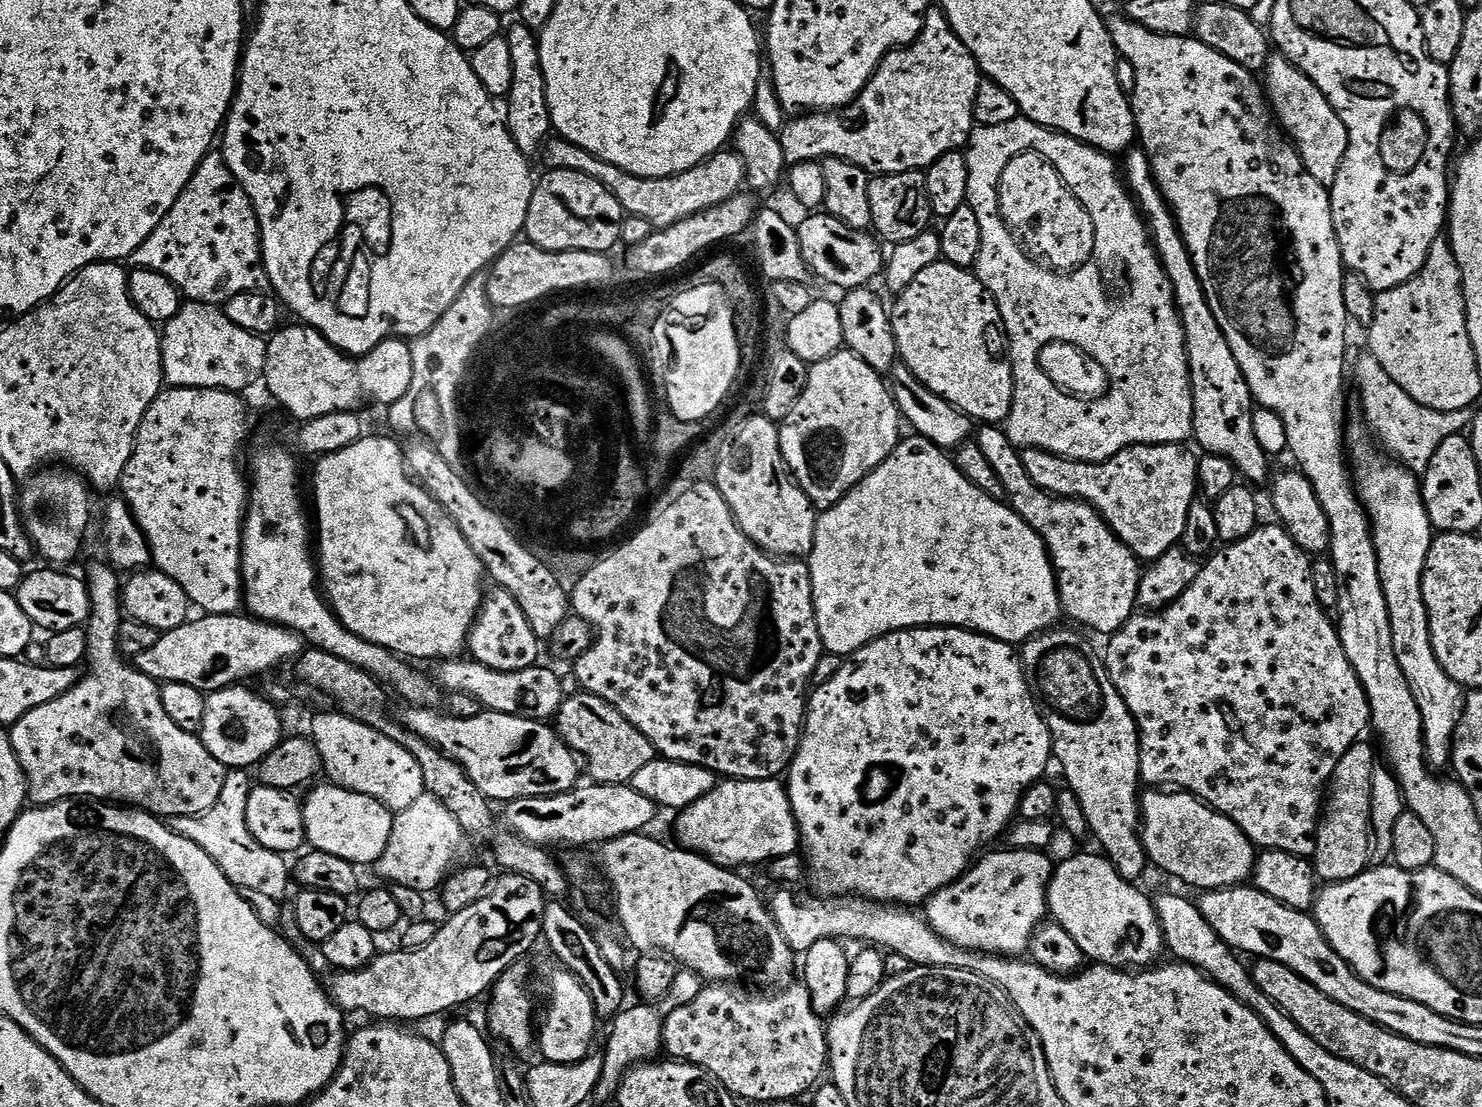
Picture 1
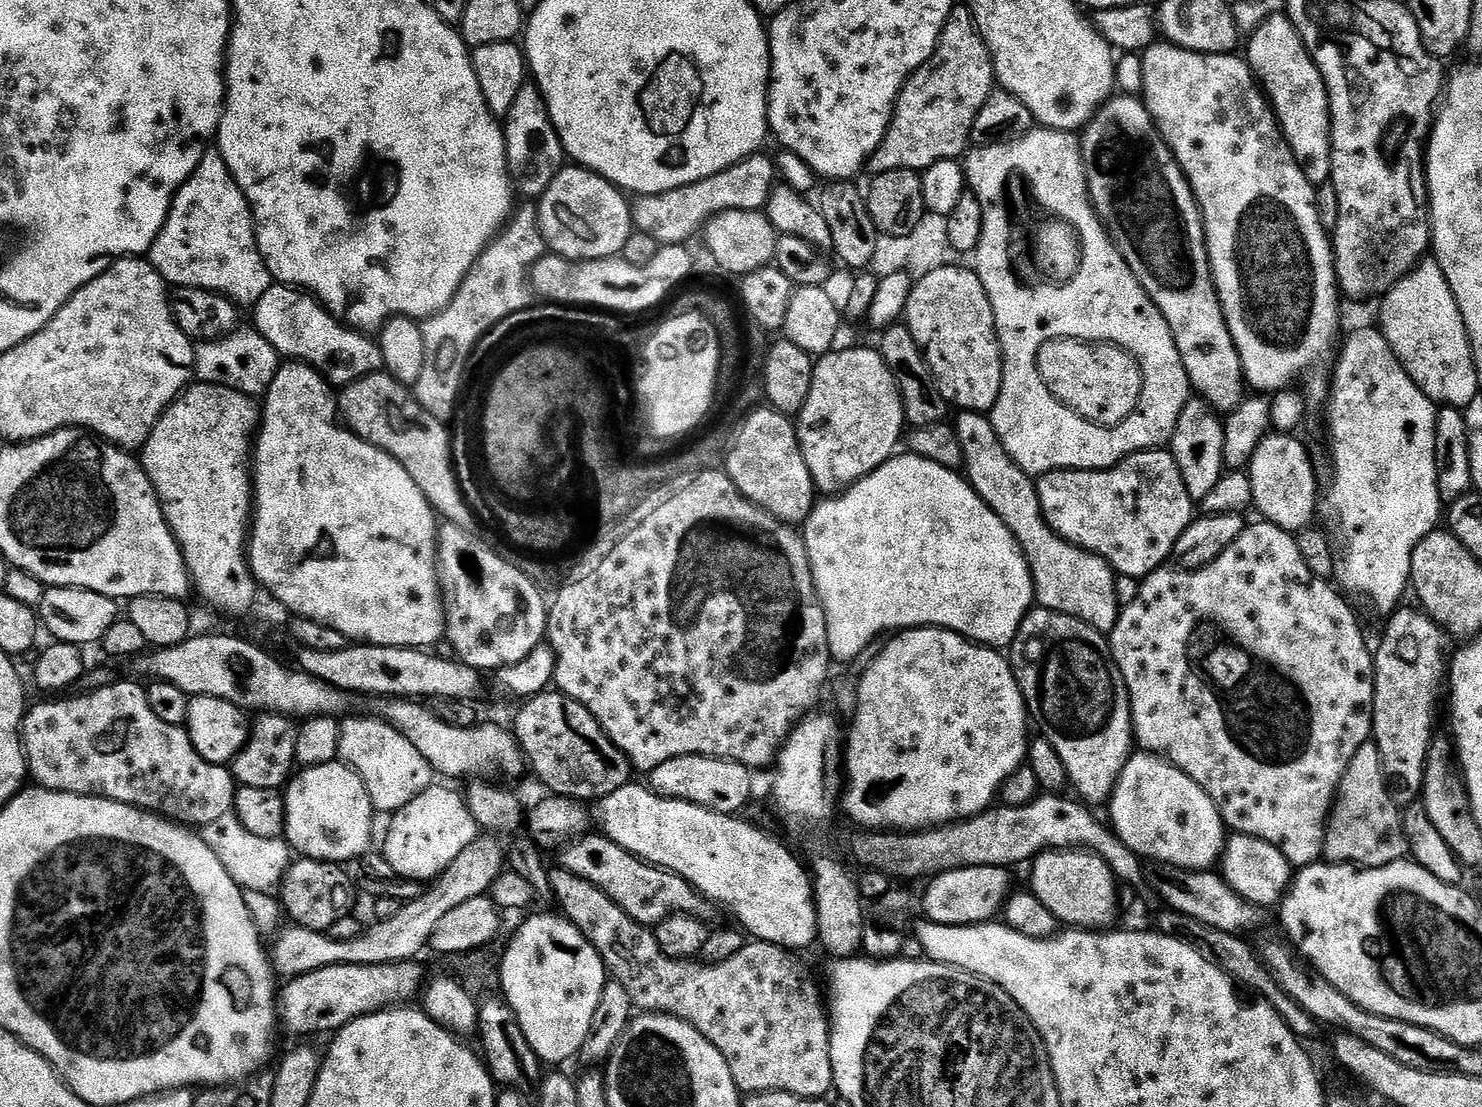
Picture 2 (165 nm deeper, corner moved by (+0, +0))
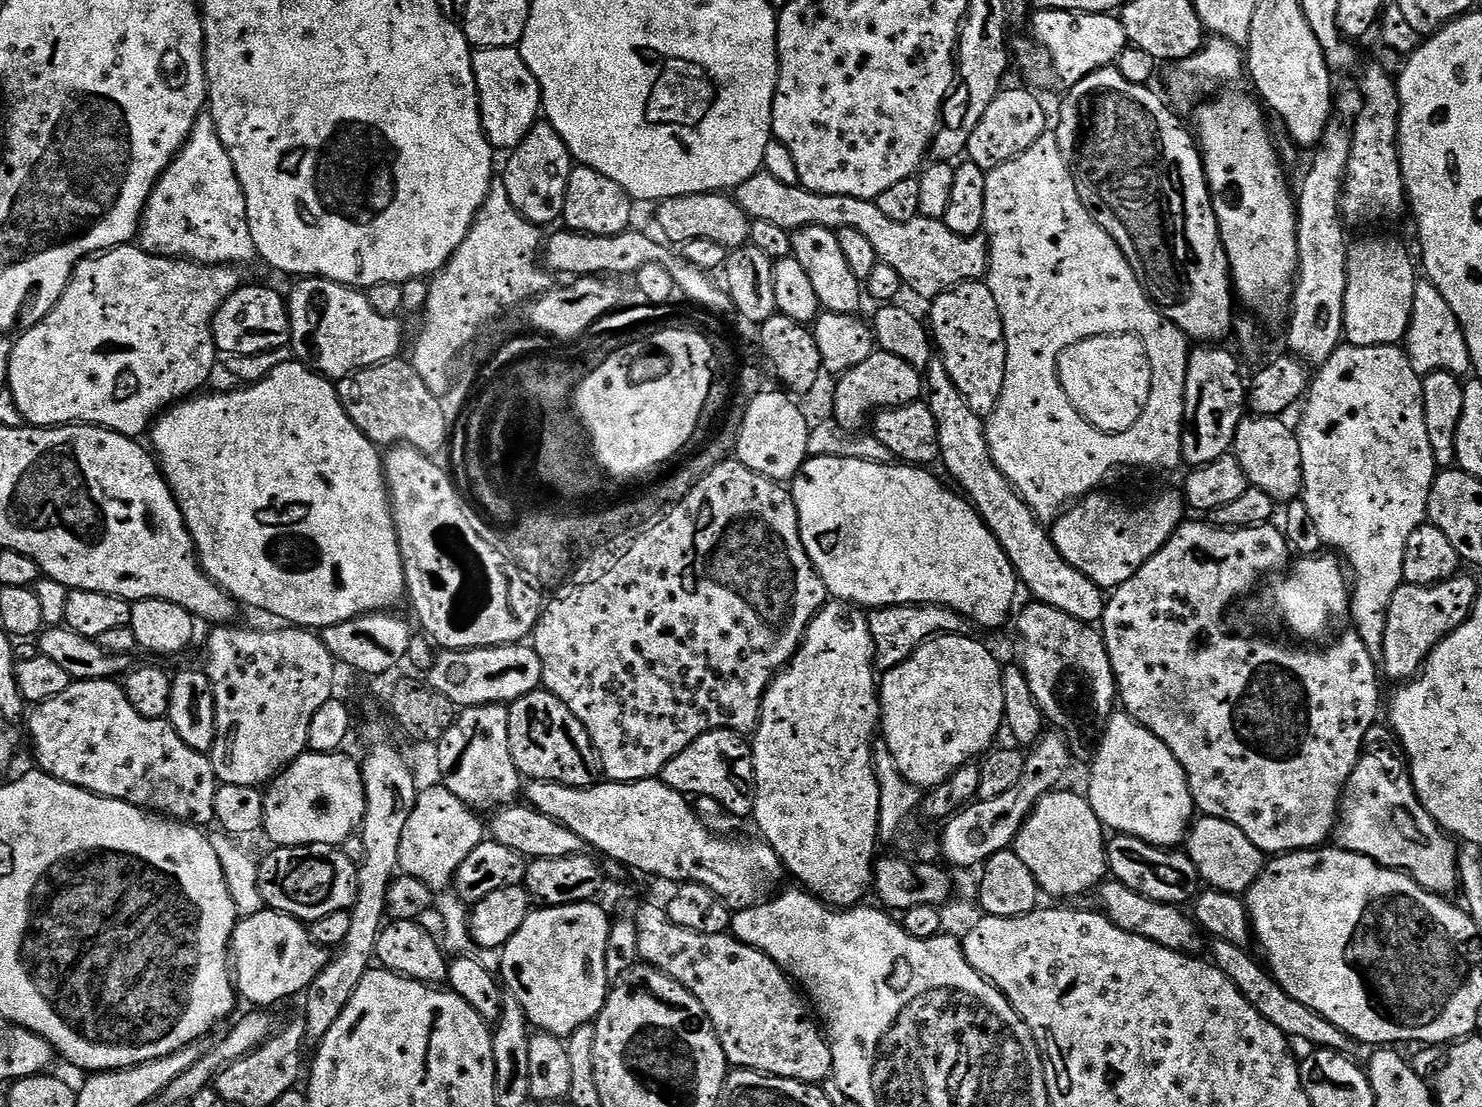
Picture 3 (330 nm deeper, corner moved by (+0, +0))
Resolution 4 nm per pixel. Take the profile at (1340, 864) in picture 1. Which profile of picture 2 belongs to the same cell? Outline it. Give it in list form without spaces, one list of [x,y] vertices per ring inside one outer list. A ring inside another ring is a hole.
[[[1375,742],[1358,746],[1358,754],[1354,754],[1350,766],[1346,766],[1346,774],[1342,774],[1342,782],[1336,787],[1336,799],[1332,802],[1324,835],[1323,859],[1365,869],[1394,864],[1408,855],[1402,812],[1388,793],[1378,746]]]

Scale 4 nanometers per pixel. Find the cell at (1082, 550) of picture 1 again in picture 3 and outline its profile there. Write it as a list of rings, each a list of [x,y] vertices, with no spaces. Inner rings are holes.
[[[938,358],[933,359],[926,369],[926,403],[938,426],[939,463],[944,464],[945,470],[960,483],[959,491],[967,497],[1008,555],[1019,583],[1023,587],[1025,584],[1037,601],[1064,611],[1084,624],[1092,626],[1103,621],[1105,593],[1090,582],[1086,574],[1074,570],[1074,566],[1064,561],[1054,546],[1049,529],[1036,519],[1019,492],[998,470],[988,449],[985,421],[970,410],[966,398],[958,386],[954,386],[946,366]]]

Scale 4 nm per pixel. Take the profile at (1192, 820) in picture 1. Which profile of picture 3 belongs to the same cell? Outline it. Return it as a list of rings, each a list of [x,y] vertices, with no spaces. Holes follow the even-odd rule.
[[[1123,710],[1108,717],[1099,740],[1100,749],[1086,780],[1086,795],[1101,824],[1113,833],[1145,840],[1156,848],[1172,850],[1183,845],[1194,823],[1194,805],[1178,758]]]

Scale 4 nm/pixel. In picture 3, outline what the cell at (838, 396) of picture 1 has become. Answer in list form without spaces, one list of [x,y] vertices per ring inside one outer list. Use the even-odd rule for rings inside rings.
[[[873,351],[866,362],[854,366],[836,380],[833,417],[848,434],[856,434],[860,427],[869,423],[870,417],[885,408],[901,408],[915,404],[922,396],[922,376],[902,358],[889,352]]]

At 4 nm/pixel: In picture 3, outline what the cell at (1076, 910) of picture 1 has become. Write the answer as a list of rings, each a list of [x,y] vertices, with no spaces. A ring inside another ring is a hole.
[[[1076,790],[1046,793],[1020,828],[1014,850],[1022,862],[1029,864],[1030,874],[1034,874],[1045,897],[1080,896],[1092,887],[1093,891],[1110,872],[1106,829],[1094,814],[1087,795]],[[1076,852],[1084,852],[1084,868],[1068,868],[1075,862]]]

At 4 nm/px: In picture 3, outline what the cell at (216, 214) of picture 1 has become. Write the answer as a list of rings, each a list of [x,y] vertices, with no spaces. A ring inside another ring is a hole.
[[[211,114],[196,119],[184,149],[160,175],[140,218],[138,244],[151,256],[171,256],[194,264],[241,266],[257,259],[244,191]]]

